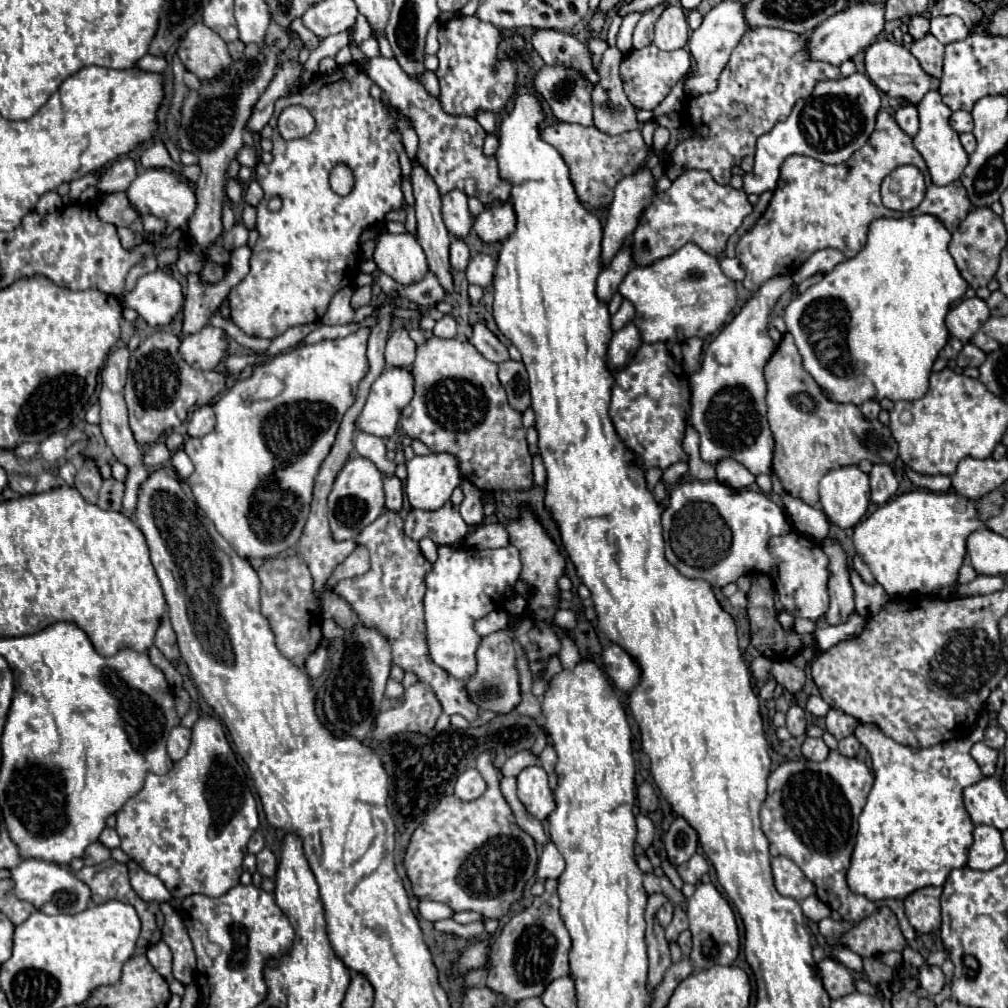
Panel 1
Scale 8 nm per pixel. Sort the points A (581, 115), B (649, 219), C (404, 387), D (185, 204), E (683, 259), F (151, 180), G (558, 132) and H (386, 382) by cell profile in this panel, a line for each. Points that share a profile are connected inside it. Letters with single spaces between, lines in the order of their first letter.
A
B
C H
D F
E
G

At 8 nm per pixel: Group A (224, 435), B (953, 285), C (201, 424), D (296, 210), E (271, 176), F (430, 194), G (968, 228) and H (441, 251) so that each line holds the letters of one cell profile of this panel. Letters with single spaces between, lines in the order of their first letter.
A
B
C
D E
F H
G

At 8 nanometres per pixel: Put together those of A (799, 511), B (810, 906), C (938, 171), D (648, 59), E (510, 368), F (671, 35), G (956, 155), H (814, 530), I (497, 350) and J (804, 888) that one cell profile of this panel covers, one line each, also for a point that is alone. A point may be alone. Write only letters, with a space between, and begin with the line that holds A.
A H
B
C G
D
E
F
I
J

